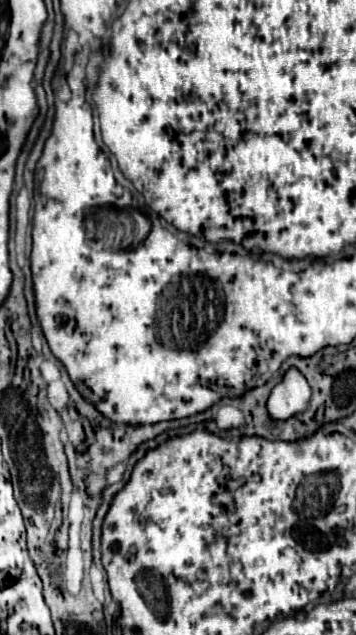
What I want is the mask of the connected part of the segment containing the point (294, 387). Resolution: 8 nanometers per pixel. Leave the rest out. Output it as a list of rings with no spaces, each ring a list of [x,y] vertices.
[[[289,369],[267,399],[267,413],[273,421],[287,421],[309,407],[311,387],[297,369]]]

